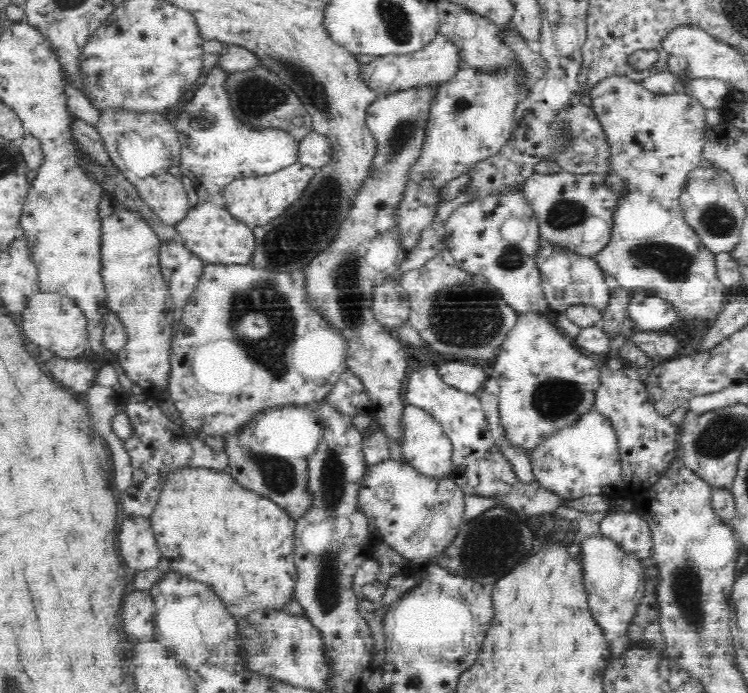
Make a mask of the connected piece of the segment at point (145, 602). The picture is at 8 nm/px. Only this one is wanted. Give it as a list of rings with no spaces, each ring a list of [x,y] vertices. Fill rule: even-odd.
[[[134,591],[126,600],[122,608],[122,626],[126,632],[134,634],[138,640],[152,640],[155,634],[157,609],[153,596],[148,591]]]

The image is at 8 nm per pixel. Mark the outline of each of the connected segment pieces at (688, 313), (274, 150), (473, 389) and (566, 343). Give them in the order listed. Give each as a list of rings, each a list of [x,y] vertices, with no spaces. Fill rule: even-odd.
[[[612,77],[591,89],[587,103],[600,119],[613,152],[613,172],[628,183],[628,194],[618,201],[613,231],[606,250],[596,256],[602,271],[616,278],[623,289],[649,290],[671,302],[677,316],[694,337],[697,346],[718,324],[725,304],[731,299],[729,287],[720,282],[716,253],[708,249],[695,230],[686,223],[680,206],[680,193],[686,176],[700,167],[703,148],[707,141],[706,111],[695,98],[679,90],[671,95],[655,95],[644,83],[634,83],[624,77]]]
[[[219,66],[212,69],[207,74],[205,83],[200,86],[193,99],[188,102],[183,111],[180,112],[179,118],[175,125],[176,133],[181,144],[181,158],[179,167],[181,174],[188,176],[198,186],[201,192],[200,203],[210,202],[209,197],[215,200],[220,198],[223,188],[230,184],[236,178],[244,178],[249,176],[260,176],[276,172],[281,168],[286,168],[290,164],[294,164],[298,157],[299,140],[295,139],[291,134],[283,130],[270,130],[270,136],[254,136],[254,127],[244,128],[240,126],[238,117],[234,116],[234,111],[231,107],[230,95],[228,90],[229,73]]]
[[[446,361],[436,365],[442,381],[451,388],[464,393],[478,393],[485,384],[486,374],[478,365],[464,361]]]
[[[539,311],[520,314],[516,325],[502,343],[492,365],[492,372],[502,387],[499,413],[508,438],[527,452],[534,448],[534,444],[550,436],[554,430],[572,424],[584,412],[594,408],[596,392],[600,386],[598,367],[592,358],[582,354],[574,344],[574,338],[566,335],[553,318]]]

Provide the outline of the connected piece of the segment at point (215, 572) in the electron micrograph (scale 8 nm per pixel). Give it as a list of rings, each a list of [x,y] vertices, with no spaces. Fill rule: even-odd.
[[[186,467],[168,476],[164,490],[159,496],[156,510],[150,520],[151,530],[156,534],[160,554],[170,560],[170,566],[188,580],[202,582],[212,588],[234,614],[235,618],[246,616],[258,608],[282,610],[292,599],[296,584],[294,568],[294,526],[296,520],[272,500],[246,490],[226,470]]]

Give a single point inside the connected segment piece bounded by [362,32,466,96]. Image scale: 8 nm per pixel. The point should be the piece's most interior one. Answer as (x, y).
(437, 63)

